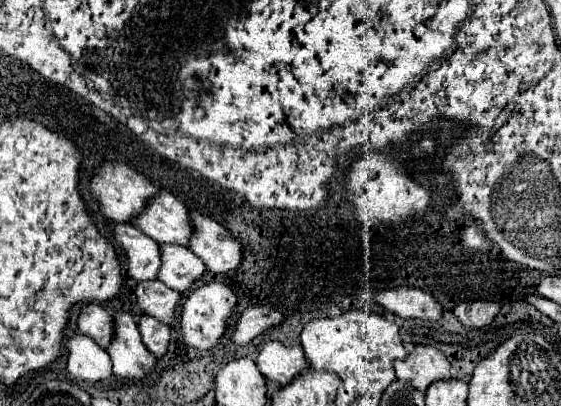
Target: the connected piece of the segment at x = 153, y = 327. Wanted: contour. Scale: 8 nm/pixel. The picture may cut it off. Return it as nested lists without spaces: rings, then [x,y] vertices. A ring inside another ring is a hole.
[[[143,315],[141,323],[139,323],[139,331],[141,331],[145,347],[155,357],[161,359],[167,353],[167,347],[169,347],[169,341],[171,341],[171,329],[167,325],[161,325],[159,321],[153,321],[153,317]]]

